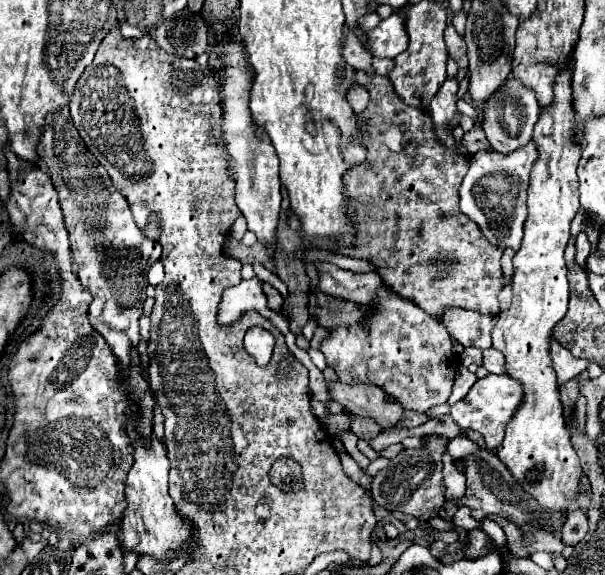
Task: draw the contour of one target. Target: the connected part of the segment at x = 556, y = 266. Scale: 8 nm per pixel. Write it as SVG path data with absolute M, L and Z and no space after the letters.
M562 68L554 80L554 98L548 108L540 108L540 120L534 126L532 140L538 148L538 160L530 172L528 218L524 224L522 248L514 256L512 306L498 314L492 330L492 346L506 358L506 374L522 382L524 400L506 428L506 436L498 448L498 458L510 468L514 478L522 480L522 488L530 492L542 508L564 510L576 500L582 468L564 424L564 410L556 372L550 358L550 340L554 326L568 310L568 268L564 248L570 240L570 222L580 210L578 202L578 160L582 156L580 142L574 140L574 108L572 108L572 72Z

